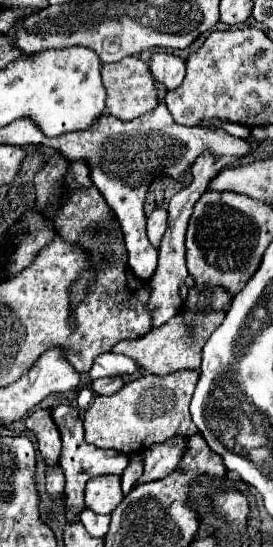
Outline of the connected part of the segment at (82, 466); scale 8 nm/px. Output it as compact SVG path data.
M58 405L50 409L52 419L60 431L62 437L62 455L60 455L60 467L66 475L66 493L64 493L64 507L66 507L66 521L68 523L80 523L80 513L86 509L84 505L84 487L86 481L90 477L96 477L100 473L116 473L120 475L128 461L124 453L118 453L114 449L98 449L90 443L84 441L84 427L82 427L82 419L76 407L68 407L68 405Z

